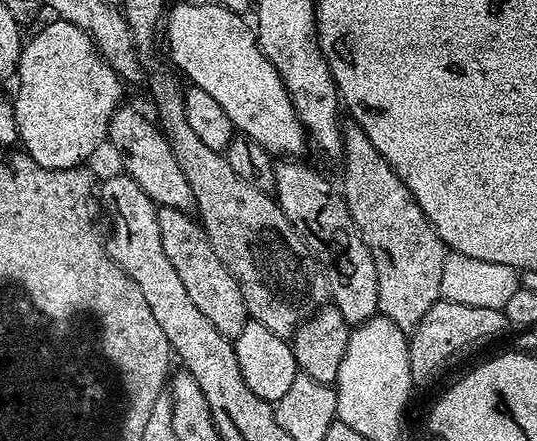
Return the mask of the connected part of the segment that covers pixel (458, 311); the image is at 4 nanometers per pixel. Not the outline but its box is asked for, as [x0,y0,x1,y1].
[408,300,510,386]

